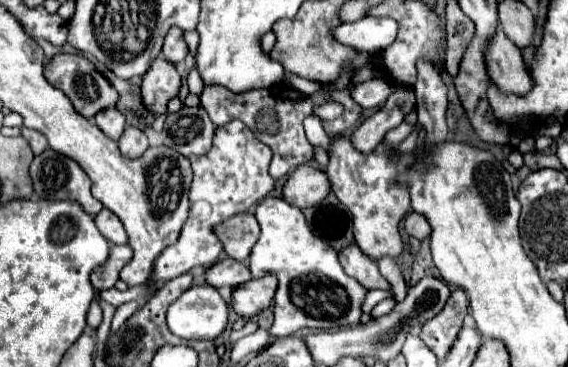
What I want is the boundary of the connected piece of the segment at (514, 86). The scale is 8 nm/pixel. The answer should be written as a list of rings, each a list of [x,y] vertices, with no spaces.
[[[500,30],[490,40],[486,52],[486,66],[492,82],[502,88],[504,94],[524,96],[534,84],[530,70],[524,64],[522,52],[510,40],[506,40],[506,34]]]

